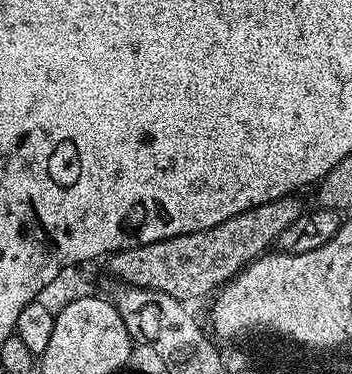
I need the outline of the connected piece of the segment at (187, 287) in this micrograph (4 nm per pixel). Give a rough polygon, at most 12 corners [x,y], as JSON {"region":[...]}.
{"region":[[292,195],[105,264],[184,303],[214,294],[304,213]]}

